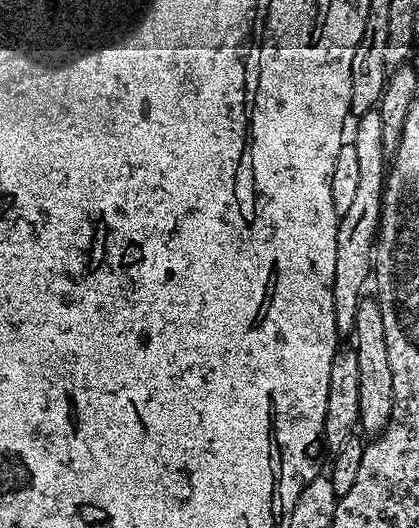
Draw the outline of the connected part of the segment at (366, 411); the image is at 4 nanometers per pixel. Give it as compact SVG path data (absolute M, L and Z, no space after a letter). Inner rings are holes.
M362 297L359 312L355 312L351 341L355 361L359 363L359 430L362 435L376 436L385 431L393 411L391 360L387 360L387 331L383 328L383 312L376 297Z

